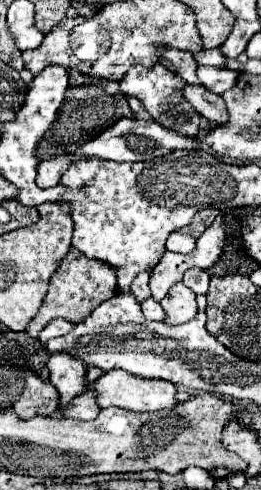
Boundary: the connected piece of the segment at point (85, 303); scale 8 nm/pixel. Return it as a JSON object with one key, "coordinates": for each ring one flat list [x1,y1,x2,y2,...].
{"coordinates":[[71,248,67,252,67,256,61,260,55,274,51,276,49,292,47,292,37,316,31,320,31,324,27,324,27,334,37,338,39,332,57,316,65,318,73,324,83,322,101,302,115,296,115,282,117,282,117,268,115,266,105,264,101,260,91,260,91,258,83,256,77,248]]}

